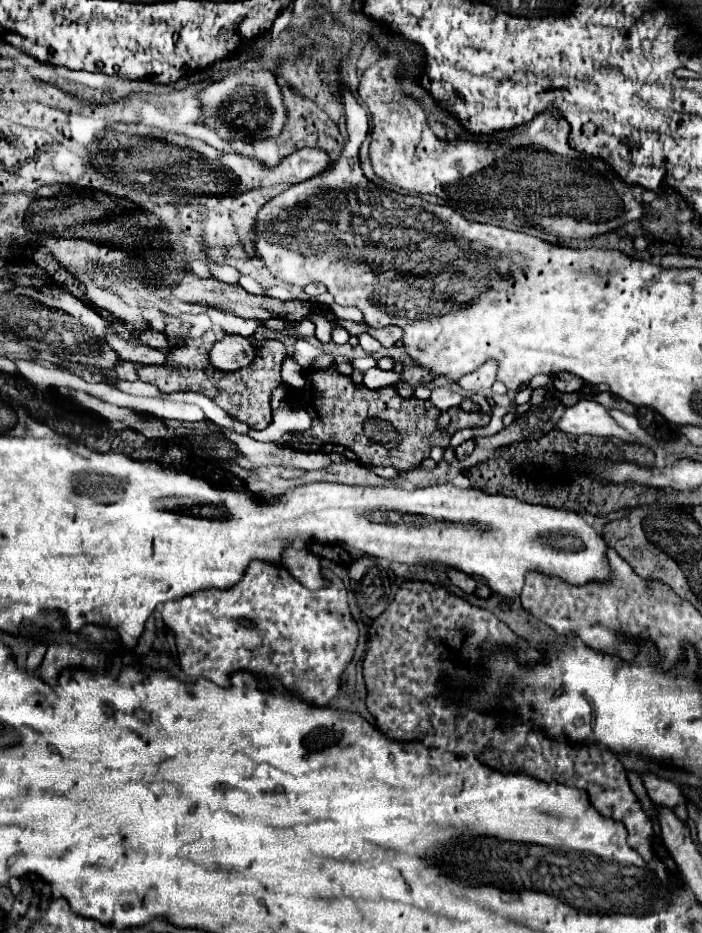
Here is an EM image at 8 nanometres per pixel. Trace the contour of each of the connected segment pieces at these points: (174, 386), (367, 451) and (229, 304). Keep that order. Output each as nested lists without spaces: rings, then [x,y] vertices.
[[[206,332],[198,340],[186,340],[184,346],[172,348],[168,354],[166,366],[144,366],[138,374],[140,380],[158,386],[160,392],[200,392],[212,398],[220,408],[224,408],[232,418],[246,422],[252,430],[262,430],[270,424],[270,394],[276,386],[282,384],[280,380],[280,364],[286,356],[286,350],[280,340],[268,340],[262,352],[256,354],[254,362],[236,372],[220,372],[210,366],[208,354],[204,346],[212,346],[216,342],[214,332]]]
[[[336,366],[318,372],[306,370],[306,386],[300,400],[296,392],[290,392],[288,400],[312,416],[312,428],[306,432],[308,436],[352,450],[362,464],[394,466],[400,470],[420,466],[434,446],[448,448],[450,436],[456,430],[480,428],[490,422],[490,416],[482,412],[462,412],[460,408],[450,408],[450,426],[438,428],[440,410],[436,410],[428,400],[402,398],[394,386],[384,386],[380,390],[368,390],[362,384],[356,386],[348,376],[340,376]]]
[[[186,274],[186,276],[180,280],[180,284],[172,286],[172,296],[180,298],[180,300],[184,300],[184,302],[190,302],[190,304],[196,304],[196,302],[198,302],[198,304],[217,307],[244,319],[255,319],[256,315],[258,321],[268,320],[270,316],[272,317],[274,315],[273,317],[276,318],[300,322],[307,315],[302,316],[302,312],[300,312],[298,308],[306,308],[306,314],[312,312],[312,302],[300,302],[300,300],[282,302],[282,300],[268,298],[268,296],[256,296],[254,294],[248,294],[248,292],[246,292],[244,288],[240,288],[238,284],[222,284],[222,282],[214,280],[214,278],[200,278],[200,276],[194,276],[194,274]]]

